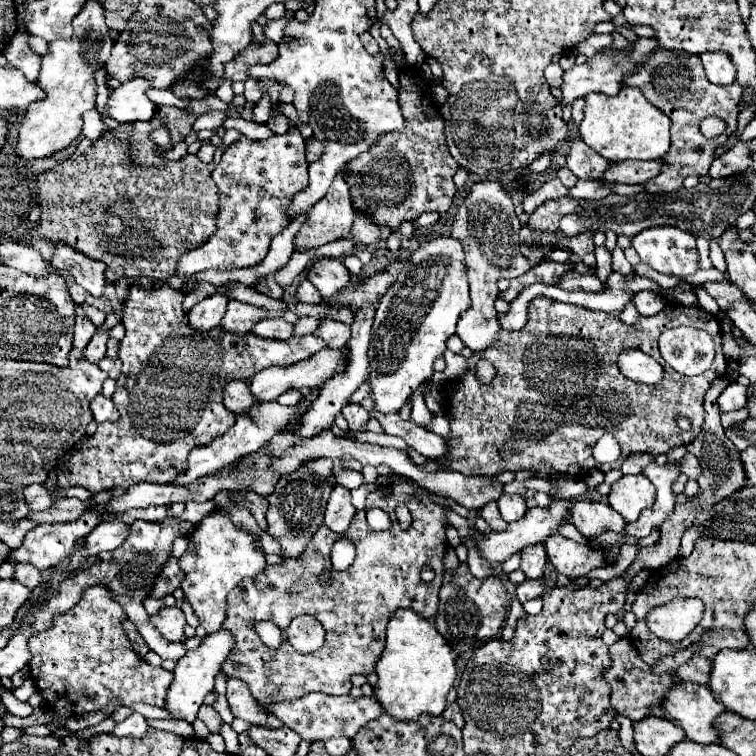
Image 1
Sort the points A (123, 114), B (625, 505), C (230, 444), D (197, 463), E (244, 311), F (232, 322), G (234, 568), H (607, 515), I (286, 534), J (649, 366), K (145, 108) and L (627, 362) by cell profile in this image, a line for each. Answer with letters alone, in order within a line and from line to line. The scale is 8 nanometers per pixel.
A K
B
C D
E F
G
H
I
J L

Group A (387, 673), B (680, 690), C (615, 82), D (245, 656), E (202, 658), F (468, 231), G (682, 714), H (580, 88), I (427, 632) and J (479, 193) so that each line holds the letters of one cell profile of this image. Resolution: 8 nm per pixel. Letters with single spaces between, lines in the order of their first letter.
A I
B G
C H
D
E
F J

